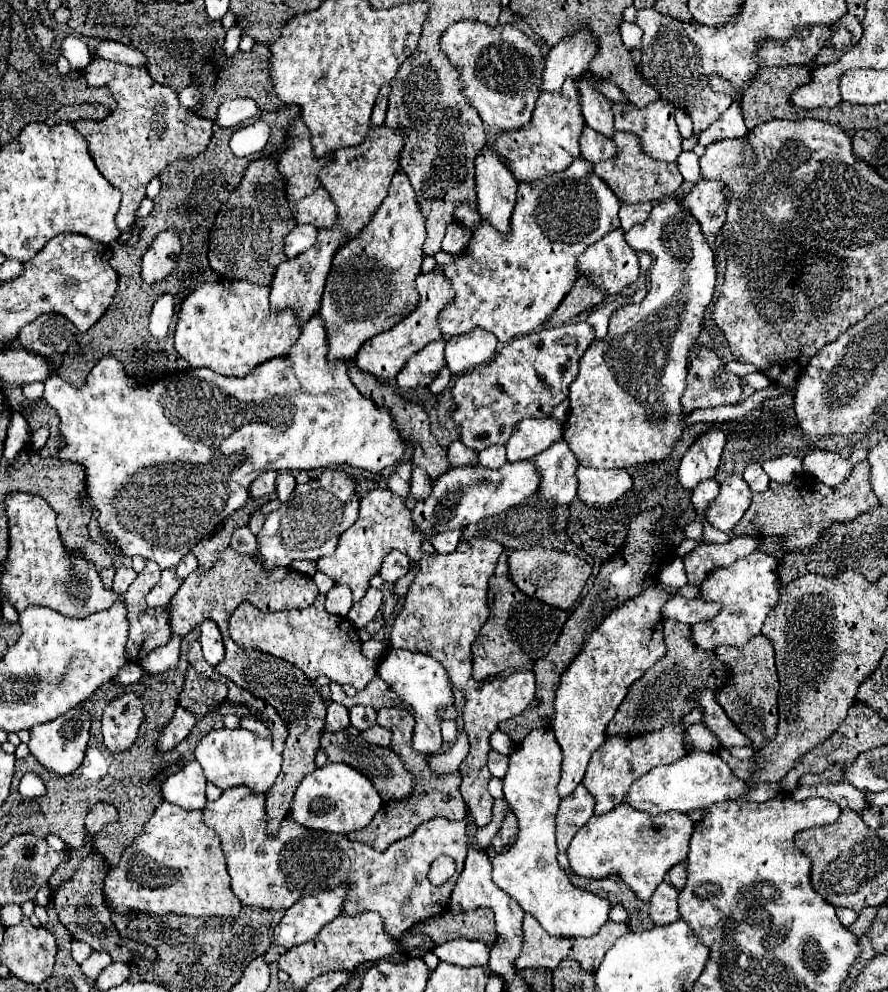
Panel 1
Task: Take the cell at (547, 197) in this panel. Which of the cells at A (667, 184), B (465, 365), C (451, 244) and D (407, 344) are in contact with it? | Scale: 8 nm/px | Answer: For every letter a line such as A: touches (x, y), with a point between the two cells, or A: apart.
A: touches (607, 184)
B: touches (473, 329)
C: touches (467, 245)
D: touches (449, 303)

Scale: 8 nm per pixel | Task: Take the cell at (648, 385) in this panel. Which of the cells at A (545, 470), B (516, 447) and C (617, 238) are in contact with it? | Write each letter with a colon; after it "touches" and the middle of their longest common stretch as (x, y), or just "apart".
A: touches (571, 451)
B: touches (562, 429)
C: touches (629, 243)

